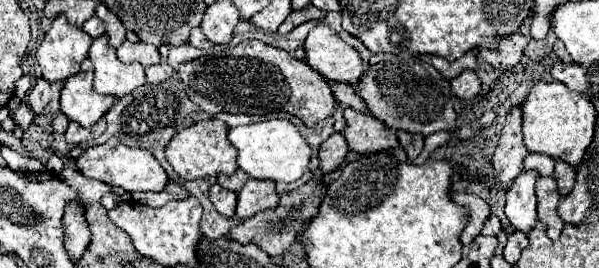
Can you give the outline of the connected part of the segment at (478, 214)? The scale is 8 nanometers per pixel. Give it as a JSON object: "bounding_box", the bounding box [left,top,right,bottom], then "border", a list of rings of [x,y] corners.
{"bounding_box":[451,194,489,246],"border":[[[453,194],[451,196],[451,200],[455,202],[455,204],[459,204],[459,206],[465,206],[467,210],[469,210],[469,222],[467,222],[467,226],[465,226],[465,230],[461,232],[461,236],[459,236],[459,242],[463,244],[463,246],[467,246],[467,244],[471,244],[473,242],[473,238],[481,232],[481,228],[483,228],[483,224],[485,224],[485,220],[489,218],[489,206],[487,206],[487,202],[483,200],[483,198],[479,198],[479,196],[475,196],[475,194]]]}

